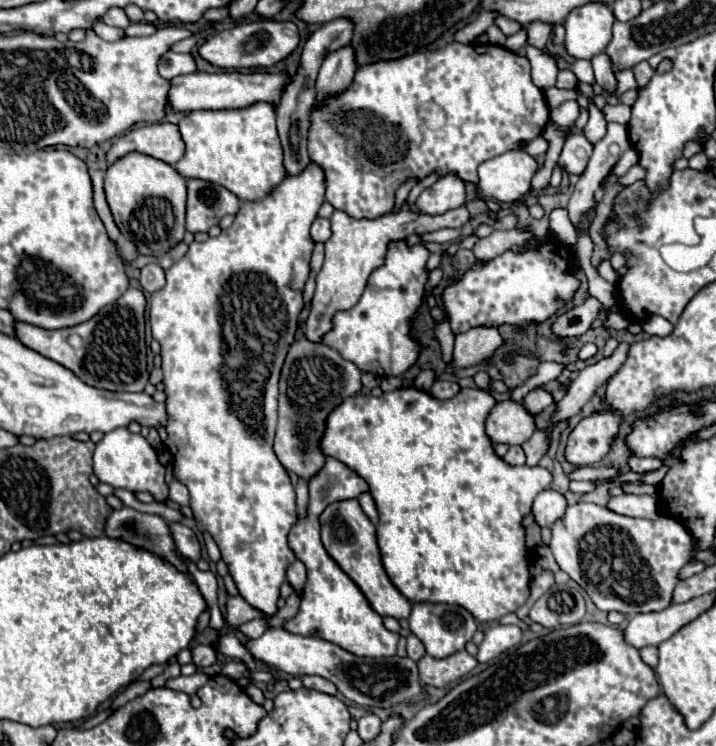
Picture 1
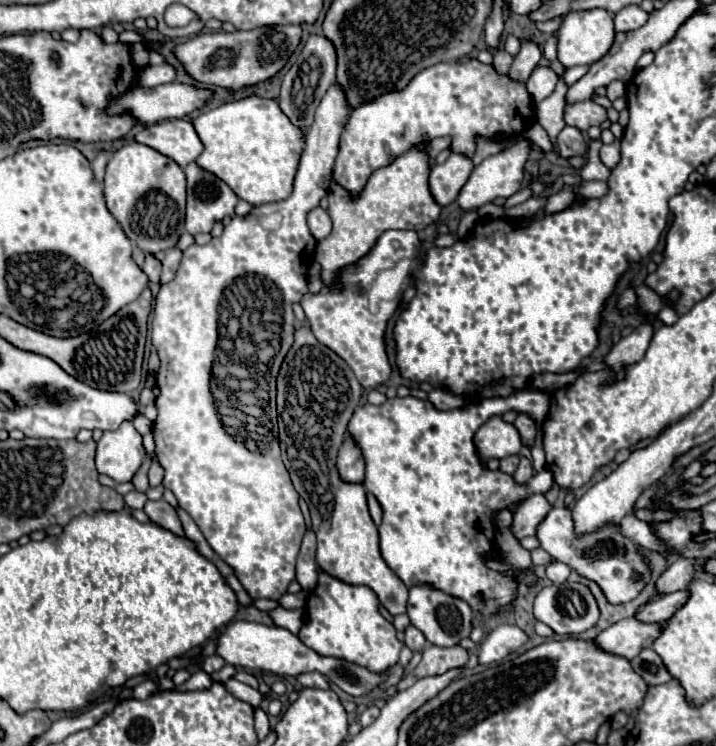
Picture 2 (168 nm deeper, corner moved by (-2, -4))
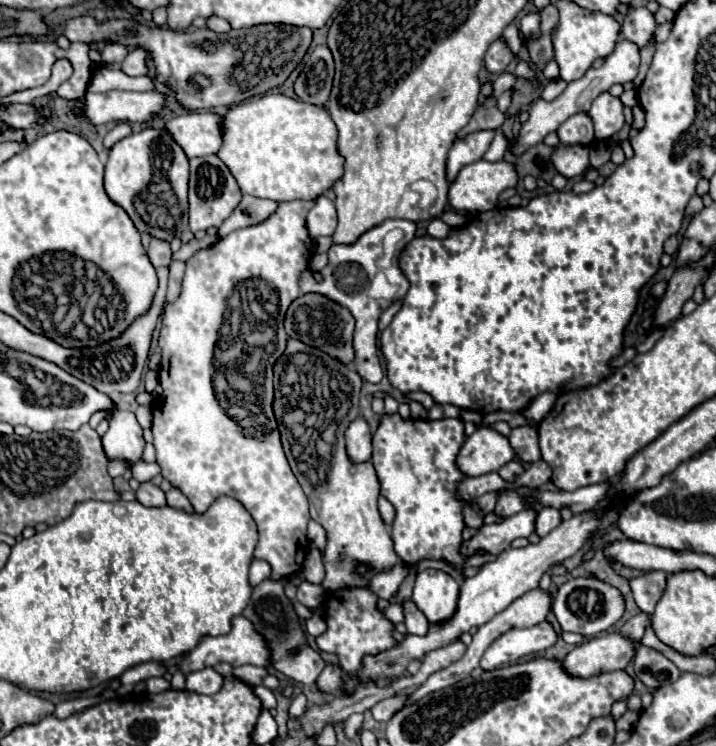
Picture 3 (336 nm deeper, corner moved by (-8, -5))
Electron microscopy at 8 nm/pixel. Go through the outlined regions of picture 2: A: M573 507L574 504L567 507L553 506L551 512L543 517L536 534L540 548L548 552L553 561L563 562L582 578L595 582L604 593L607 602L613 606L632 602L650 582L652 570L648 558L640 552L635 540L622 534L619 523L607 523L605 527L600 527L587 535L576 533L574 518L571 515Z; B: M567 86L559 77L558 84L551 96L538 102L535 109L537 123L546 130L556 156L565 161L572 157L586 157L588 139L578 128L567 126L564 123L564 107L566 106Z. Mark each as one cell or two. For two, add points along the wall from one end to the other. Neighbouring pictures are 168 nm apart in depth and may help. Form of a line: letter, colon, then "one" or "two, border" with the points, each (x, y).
A: one
B: two, border (566, 124), (557, 134), (556, 145), (559, 155)

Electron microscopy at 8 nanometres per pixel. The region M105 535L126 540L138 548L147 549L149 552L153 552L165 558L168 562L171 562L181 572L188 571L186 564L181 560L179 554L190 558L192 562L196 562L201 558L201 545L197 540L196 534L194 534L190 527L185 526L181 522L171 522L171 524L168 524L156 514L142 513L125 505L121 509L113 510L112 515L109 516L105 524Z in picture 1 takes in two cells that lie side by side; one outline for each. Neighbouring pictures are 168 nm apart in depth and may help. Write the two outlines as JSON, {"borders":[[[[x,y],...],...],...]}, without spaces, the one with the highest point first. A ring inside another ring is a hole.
{"borders":[[[[124,505],[121,509],[113,510],[112,515],[109,516],[105,524],[105,535],[126,540],[138,548],[147,549],[149,552],[153,552],[165,558],[168,562],[171,562],[171,564],[175,565],[181,572],[188,572],[186,564],[184,564],[179,553],[177,553],[174,539],[169,532],[168,523],[156,514],[142,513]]],[[[171,522],[168,524],[170,535],[174,539],[177,553],[190,558],[192,562],[196,562],[201,558],[201,545],[199,544],[196,534],[190,527],[185,526],[181,522]]]]}

